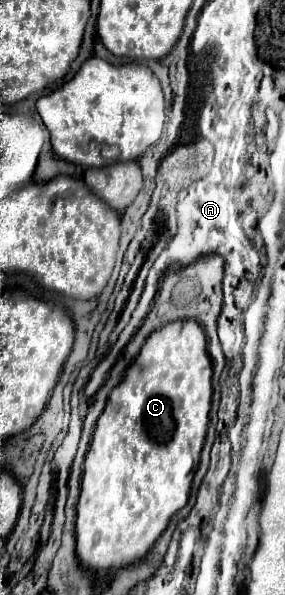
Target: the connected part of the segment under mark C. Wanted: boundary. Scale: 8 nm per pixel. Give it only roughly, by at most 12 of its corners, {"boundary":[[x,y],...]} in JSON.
{"boundary":[[195,320],[147,338],[97,420],[75,524],[93,570],[187,504],[209,424]]}

